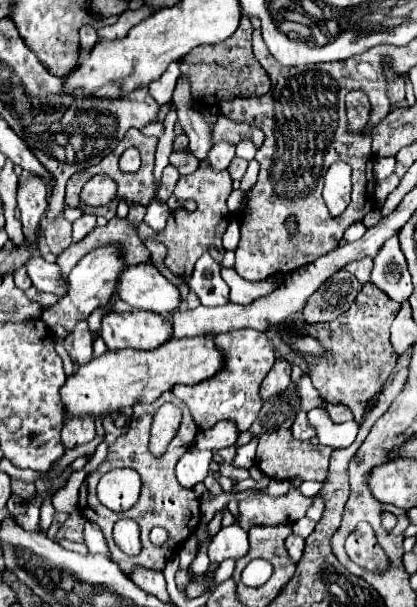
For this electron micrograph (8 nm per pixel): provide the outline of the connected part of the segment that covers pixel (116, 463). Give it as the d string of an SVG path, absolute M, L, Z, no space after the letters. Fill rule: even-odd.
M171 393L161 395L161 397L159 397L155 403L151 403L151 405L137 403L137 407L133 407L133 421L131 421L129 431L127 431L123 437L119 437L119 439L109 447L107 459L105 459L93 473L89 473L87 479L83 481L83 485L81 485L81 489L79 489L79 509L81 509L83 513L95 513L95 515L85 515L85 517L87 517L89 521L95 521L95 523L101 527L101 531L103 531L107 543L109 543L109 551L111 551L111 555L113 555L113 561L117 561L117 565L121 567L121 571L123 571L125 575L129 575L129 571L131 571L135 565L143 565L143 567L149 567L149 569L163 569L165 563L167 563L167 559L175 553L175 549L195 533L195 529L197 529L197 525L199 525L199 521L201 521L201 517L199 517L199 497L193 493L193 489L181 487L181 483L179 483L177 477L175 477L175 465L177 465L179 457L181 457L185 451L189 451L189 447L193 445L193 439L195 439L197 431L199 431L199 427L193 423L193 419L191 419L191 415L189 415L189 409L187 409L177 397L173 397ZM173 401L183 407L183 421L181 421L179 431L177 431L175 437L171 439L167 451L165 451L161 457L155 457L155 455L149 451L151 433L147 431L147 425L153 421L155 411L157 411L163 403L173 403ZM117 467L131 467L131 469L135 469L135 471L141 475L141 481L143 481L143 489L141 489L139 501L137 501L131 509L127 509L127 511L123 511L123 513L113 513L111 509L107 509L107 507L97 499L97 483L99 483L101 475L105 475L107 471L117 469ZM119 519L133 519L133 521L139 525L139 529L141 529L141 553L139 553L139 555L127 555L127 553L123 553L123 551L117 547L117 543L115 543L115 539L113 539L113 527L115 527L115 523L117 523ZM153 527L163 527L163 529L169 531L169 543L167 543L165 547L155 547L155 545L149 541L149 533L151 533Z

